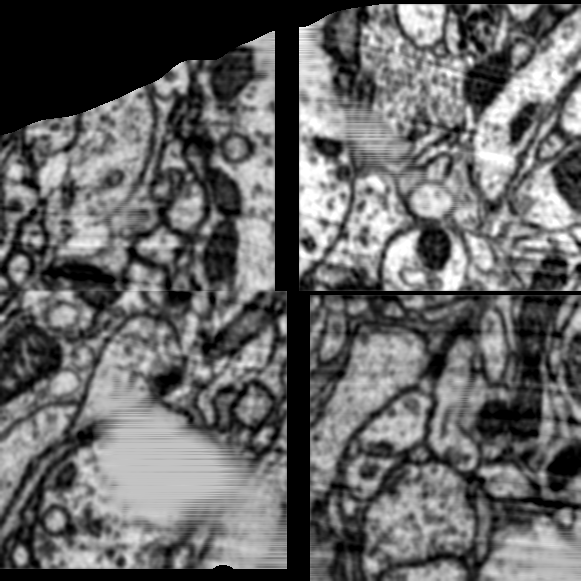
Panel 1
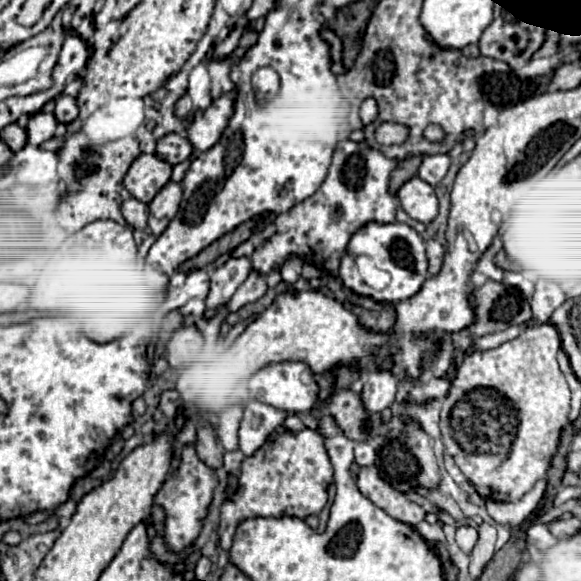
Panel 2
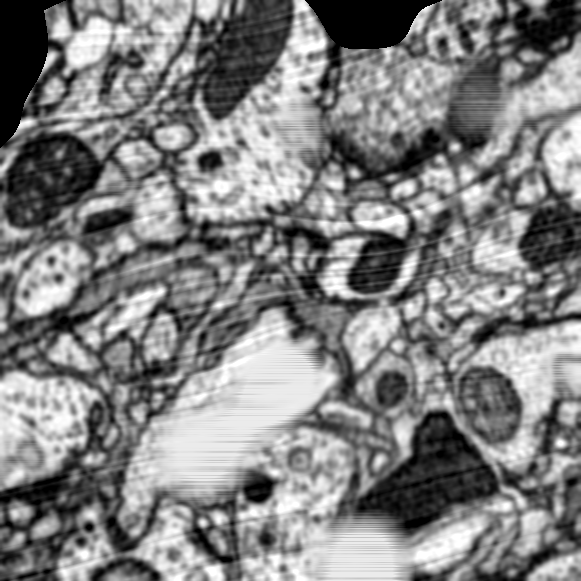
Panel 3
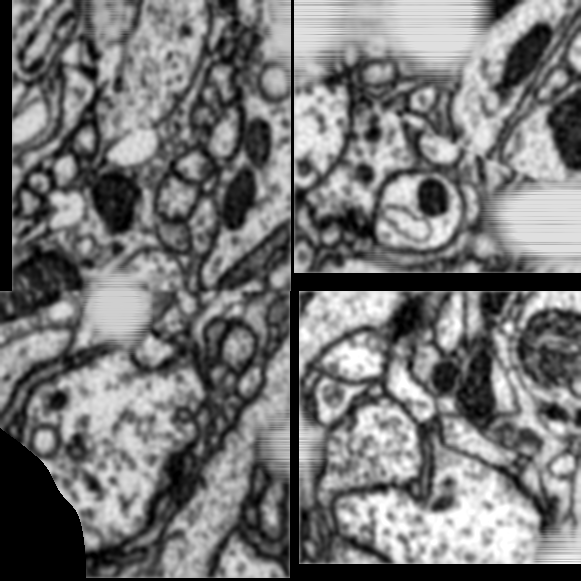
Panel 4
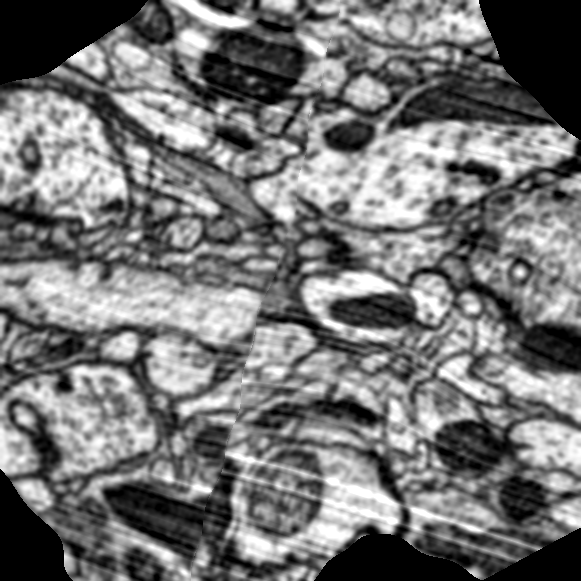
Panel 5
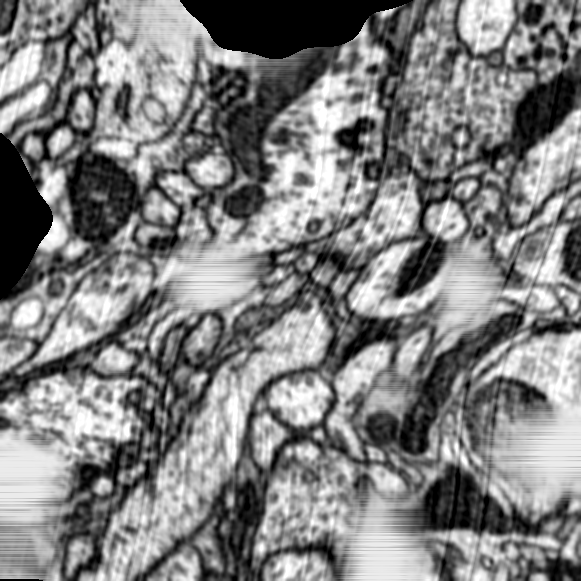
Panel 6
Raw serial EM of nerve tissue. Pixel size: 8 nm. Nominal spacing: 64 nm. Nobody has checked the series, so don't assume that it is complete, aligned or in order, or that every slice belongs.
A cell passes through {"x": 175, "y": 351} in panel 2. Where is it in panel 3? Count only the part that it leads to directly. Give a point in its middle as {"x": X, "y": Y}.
{"x": 158, "y": 348}

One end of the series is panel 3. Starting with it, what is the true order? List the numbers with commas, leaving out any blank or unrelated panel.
3, 5, 6, 1, 4, 2

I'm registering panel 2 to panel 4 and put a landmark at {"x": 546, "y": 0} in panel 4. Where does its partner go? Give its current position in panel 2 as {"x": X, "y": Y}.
{"x": 574, "y": 97}

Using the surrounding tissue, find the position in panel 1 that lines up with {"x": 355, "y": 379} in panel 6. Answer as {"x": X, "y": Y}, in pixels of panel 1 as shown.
{"x": 456, "y": 371}

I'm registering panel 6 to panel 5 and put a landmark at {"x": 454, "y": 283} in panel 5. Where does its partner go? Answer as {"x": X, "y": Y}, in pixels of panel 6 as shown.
{"x": 442, "y": 193}

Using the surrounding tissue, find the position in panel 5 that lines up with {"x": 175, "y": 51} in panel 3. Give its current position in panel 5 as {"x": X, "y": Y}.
{"x": 458, "y": 38}

